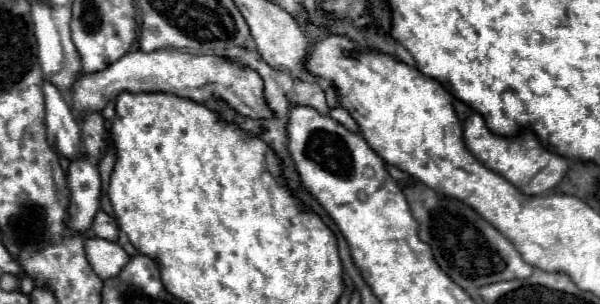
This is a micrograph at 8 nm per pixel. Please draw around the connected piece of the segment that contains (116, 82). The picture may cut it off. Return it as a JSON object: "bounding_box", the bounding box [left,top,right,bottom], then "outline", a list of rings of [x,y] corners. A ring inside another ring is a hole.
{"bounding_box":[70,48,274,120],"outline":[[[160,48],[152,52],[132,50],[100,72],[80,74],[72,84],[70,106],[78,114],[100,112],[106,102],[116,98],[120,92],[170,92],[196,102],[208,102],[218,98],[224,100],[232,110],[236,110],[244,118],[260,120],[274,116],[274,112],[264,100],[264,82],[256,70],[240,66],[224,56],[190,54],[172,48]]]}

